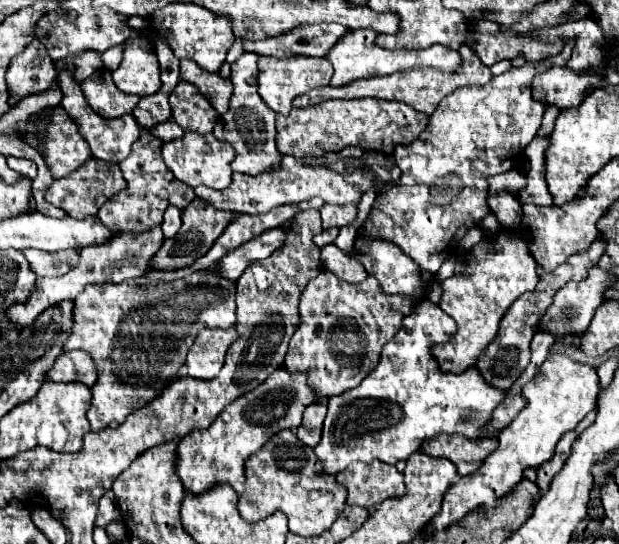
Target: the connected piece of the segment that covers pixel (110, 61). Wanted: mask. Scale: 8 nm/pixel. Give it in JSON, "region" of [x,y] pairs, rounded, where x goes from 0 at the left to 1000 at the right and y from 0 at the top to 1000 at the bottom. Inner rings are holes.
{"region":[[[195,83],[179,86],[176,94],[170,94],[170,97],[163,101],[163,112],[166,112],[166,123],[170,123],[170,127],[186,131],[186,127],[192,123],[192,116],[195,116]]]}

